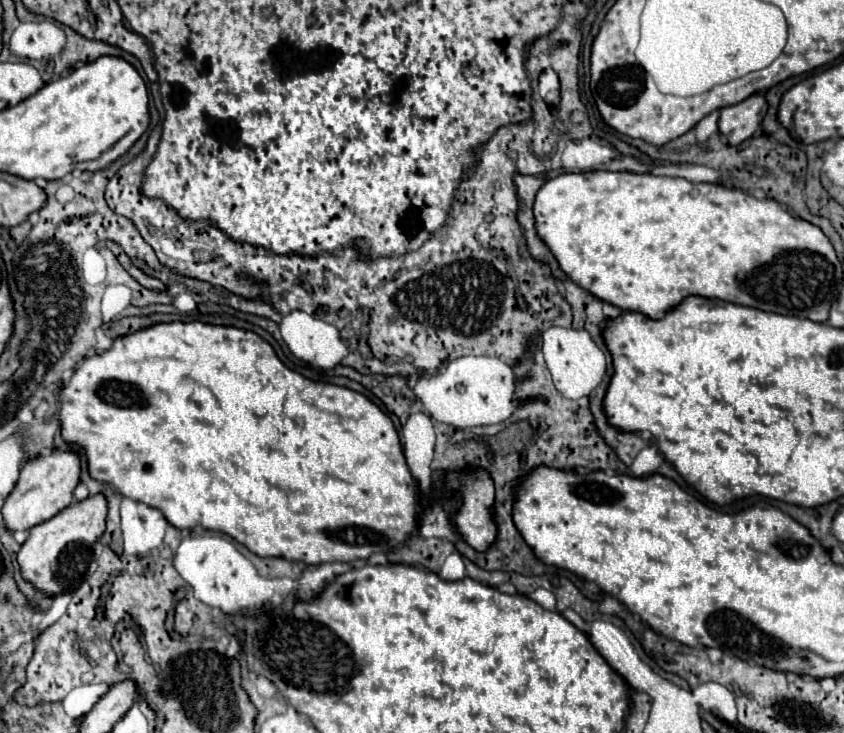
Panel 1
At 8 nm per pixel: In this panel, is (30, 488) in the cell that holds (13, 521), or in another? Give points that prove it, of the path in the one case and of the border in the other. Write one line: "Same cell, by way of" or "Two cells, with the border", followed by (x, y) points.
Same cell, by way of (12, 501)

